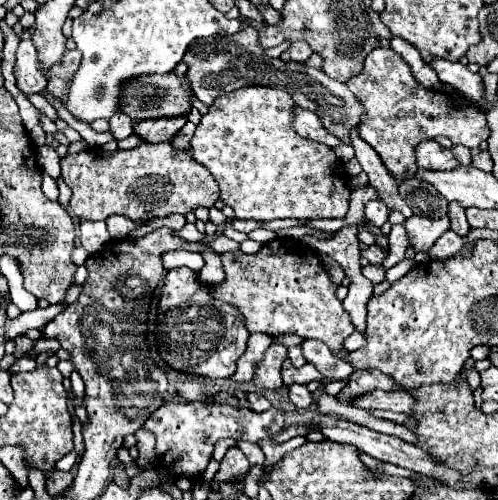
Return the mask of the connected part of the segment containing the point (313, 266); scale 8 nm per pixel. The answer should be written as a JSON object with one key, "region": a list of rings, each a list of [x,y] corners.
{"region":[[[277,237],[261,245],[255,255],[239,249],[223,253],[221,263],[225,279],[211,285],[209,295],[235,305],[247,319],[249,333],[265,333],[271,337],[295,333],[303,339],[319,339],[337,359],[349,361],[349,351],[343,349],[343,341],[353,333],[353,321],[335,295],[339,285],[333,283],[319,253],[309,249],[309,245]]]}

